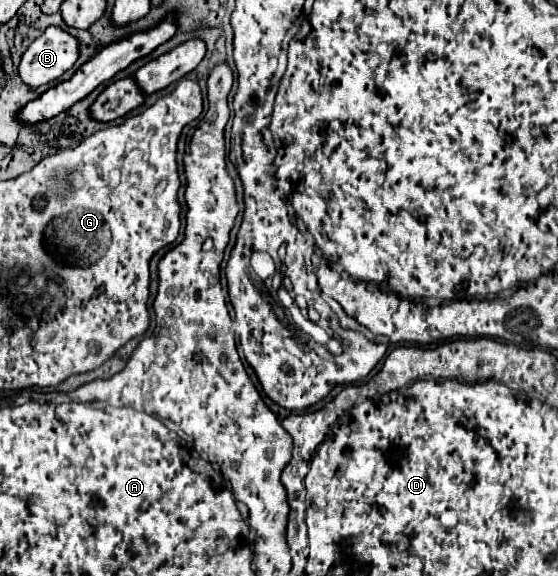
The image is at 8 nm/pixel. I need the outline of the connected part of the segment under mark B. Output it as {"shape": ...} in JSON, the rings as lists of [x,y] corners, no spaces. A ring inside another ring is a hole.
{"shape":[[[48,26],[22,54],[18,74],[26,86],[38,88],[58,80],[76,60],[78,40],[62,28]]]}

